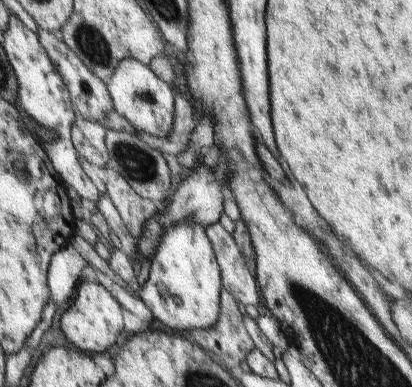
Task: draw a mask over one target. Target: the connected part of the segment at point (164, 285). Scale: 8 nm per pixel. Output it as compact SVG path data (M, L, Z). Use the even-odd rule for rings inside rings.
M189 220L176 223L164 231L164 235L154 252L147 272L147 280L141 288L128 285L113 272L108 264L102 260L93 250L92 245L81 236L75 234L71 238L71 247L85 260L85 262L96 268L100 273L107 275L117 285L125 288L127 292L137 296L139 294L143 304L150 310L153 317L161 324L165 324L171 330L210 329L217 321L221 313L221 283L219 270L213 256L213 246L205 234L205 228L198 223Z

